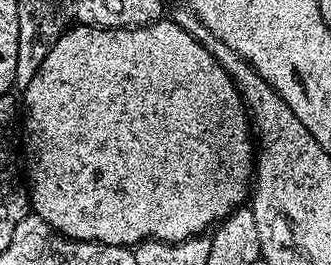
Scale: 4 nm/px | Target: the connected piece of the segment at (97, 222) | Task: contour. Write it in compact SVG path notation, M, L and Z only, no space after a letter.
M162 17L156 23L149 23L145 27L70 26L65 34L55 41L55 45L47 54L46 60L39 66L34 80L24 89L23 97L25 97L25 103L23 99L23 163L27 168L27 190L31 200L31 211L43 221L47 221L47 225L51 225L60 235L65 235L69 239L82 239L92 243L119 245L127 248L132 248L145 239L158 239L164 243L178 243L184 239L196 239L198 235L206 234L210 229L216 228L218 223L242 206L250 194L251 180L255 174L255 139L251 134L251 120L245 110L245 102L241 99L237 86L233 84L233 79L223 69L223 65L219 65L219 61L215 61L213 54L199 40L191 37L191 33L187 33L187 29L181 29L177 23L173 22L172 18Z

